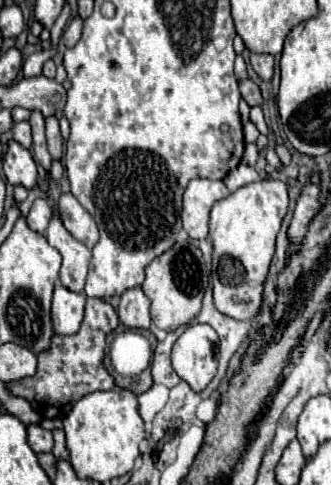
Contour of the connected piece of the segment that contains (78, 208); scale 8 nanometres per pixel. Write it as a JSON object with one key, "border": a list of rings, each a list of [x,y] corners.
{"border":[[[64,193],[58,199],[58,217],[62,219],[64,227],[70,231],[70,235],[82,243],[86,243],[90,249],[98,241],[98,229],[92,219],[92,215],[74,199],[72,193]]]}

